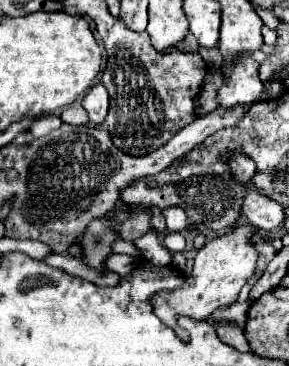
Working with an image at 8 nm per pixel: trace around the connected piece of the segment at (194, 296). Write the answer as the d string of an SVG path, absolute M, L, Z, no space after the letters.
M242 226L236 228L224 236L218 236L210 242L206 242L198 252L194 260L194 268L190 276L186 276L184 284L178 290L168 292L158 292L156 296L150 298L150 304L154 308L154 314L166 324L166 326L176 326L178 316L188 316L196 322L208 320L210 314L222 306L230 306L236 302L240 288L254 276L256 268L256 252L250 242L250 228Z

